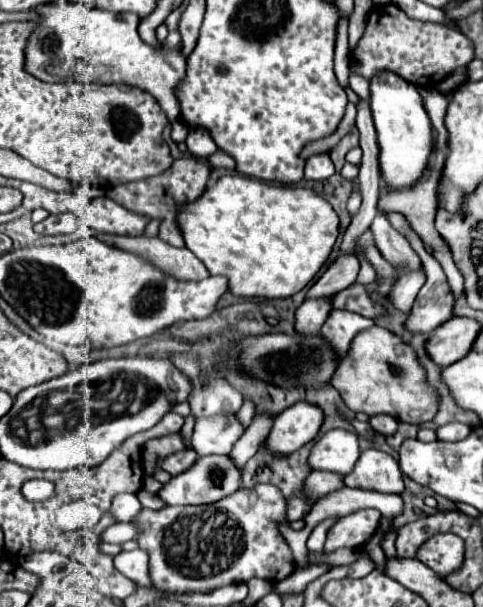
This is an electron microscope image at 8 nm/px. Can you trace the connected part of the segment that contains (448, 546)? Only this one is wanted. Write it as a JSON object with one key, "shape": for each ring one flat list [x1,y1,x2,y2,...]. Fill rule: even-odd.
{"shape":[[441,533,425,541,427,545,419,549,417,559,425,561,429,567,433,567,441,577,457,569,463,561,463,543,461,537]]}

